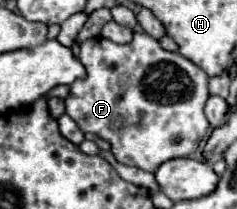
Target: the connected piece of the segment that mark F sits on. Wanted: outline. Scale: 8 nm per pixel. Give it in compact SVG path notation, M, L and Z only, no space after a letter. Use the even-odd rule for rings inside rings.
M134 32L130 44L116 44L100 36L84 40L80 46L80 62L84 64L88 76L70 86L70 94L64 100L66 112L84 134L94 134L110 142L112 154L118 162L154 172L154 168L166 160L190 156L198 150L200 142L206 140L210 132L210 124L204 116L208 76L182 54L160 48L160 44L146 32Z

